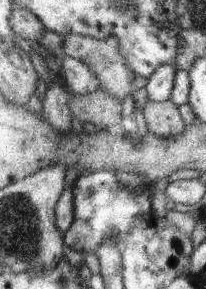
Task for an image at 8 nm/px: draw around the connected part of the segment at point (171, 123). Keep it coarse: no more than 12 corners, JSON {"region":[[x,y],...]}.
{"region":[[171,98],[149,101],[143,108],[150,132],[176,137],[188,124]]}

